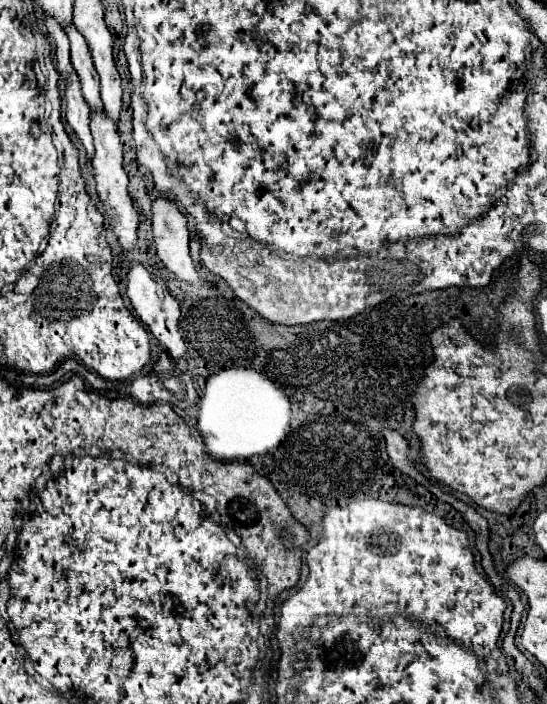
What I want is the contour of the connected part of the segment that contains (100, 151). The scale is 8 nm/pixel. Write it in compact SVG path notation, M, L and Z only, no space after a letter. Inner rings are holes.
M92 110L90 112L90 128L92 128L92 136L94 136L94 158L92 158L92 166L94 166L94 178L96 178L96 188L98 188L98 196L106 208L106 212L110 212L110 224L112 230L118 238L118 242L122 244L124 250L132 248L136 242L136 230L138 230L138 212L128 196L128 176L122 168L122 146L118 140L118 130L112 124L112 120L108 120L108 114L104 110Z

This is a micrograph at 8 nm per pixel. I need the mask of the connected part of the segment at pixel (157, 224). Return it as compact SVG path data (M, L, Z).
M158 196L152 200L152 234L158 258L180 280L200 286L202 280L194 270L188 250L188 222L172 198Z

